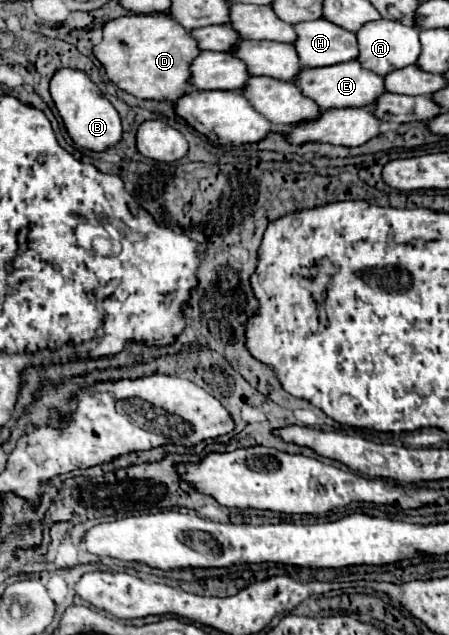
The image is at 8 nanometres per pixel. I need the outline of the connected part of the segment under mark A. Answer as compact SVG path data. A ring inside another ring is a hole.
M380 19L380 21L368 23L368 25L364 25L364 29L360 29L360 33L356 33L356 37L358 37L358 45L360 45L358 61L364 65L364 69L370 69L380 75L388 75L396 69L414 65L422 51L422 45L418 39L418 29L408 29L406 25L400 25L400 21Z

